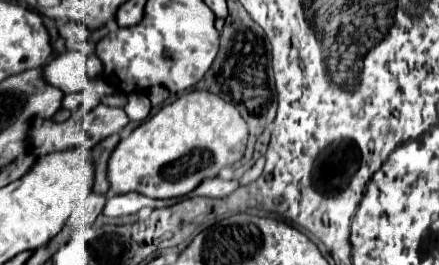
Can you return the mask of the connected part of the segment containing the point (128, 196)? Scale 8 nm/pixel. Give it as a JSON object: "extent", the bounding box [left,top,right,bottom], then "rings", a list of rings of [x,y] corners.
{"extent":[104,193,148,217],"rings":[[[124,193],[124,195],[112,195],[104,207],[106,217],[122,217],[138,213],[142,207],[148,207],[148,197],[140,193]]]}

